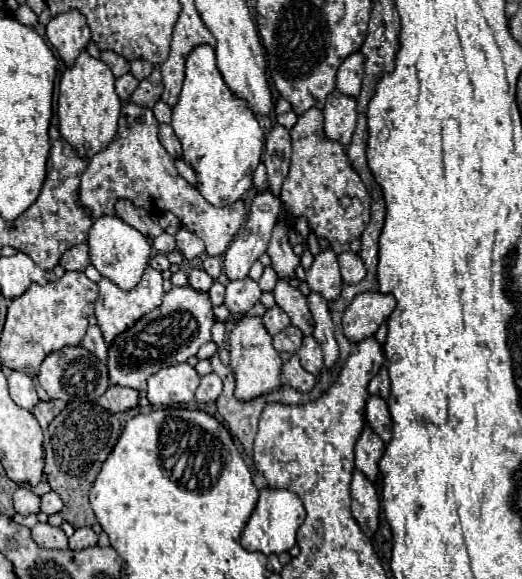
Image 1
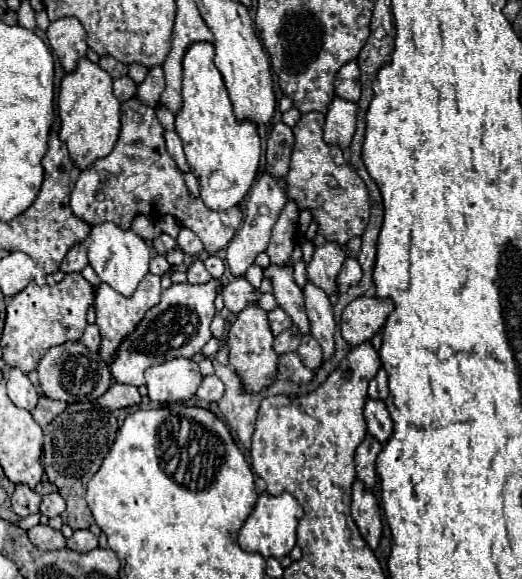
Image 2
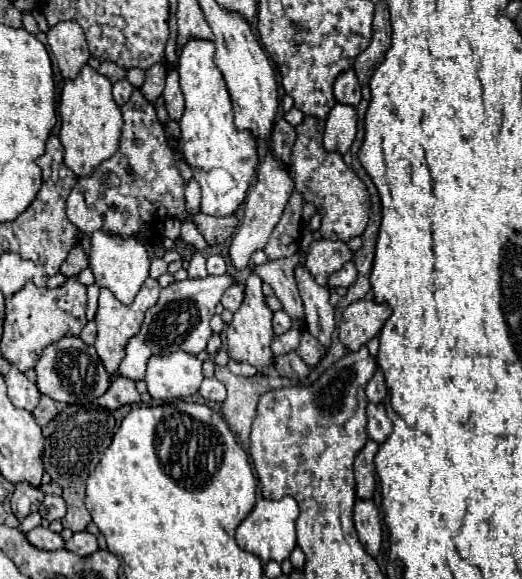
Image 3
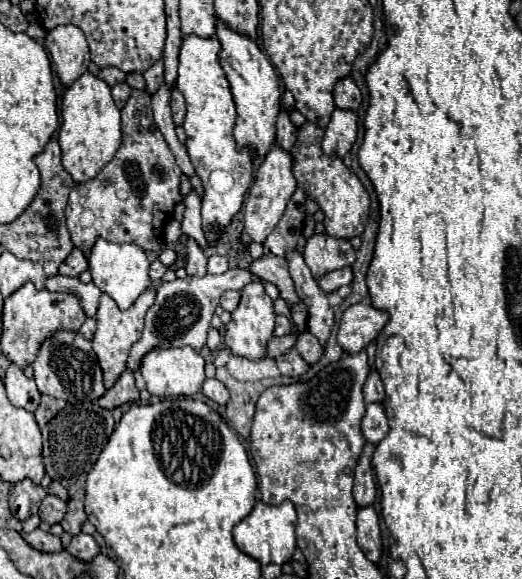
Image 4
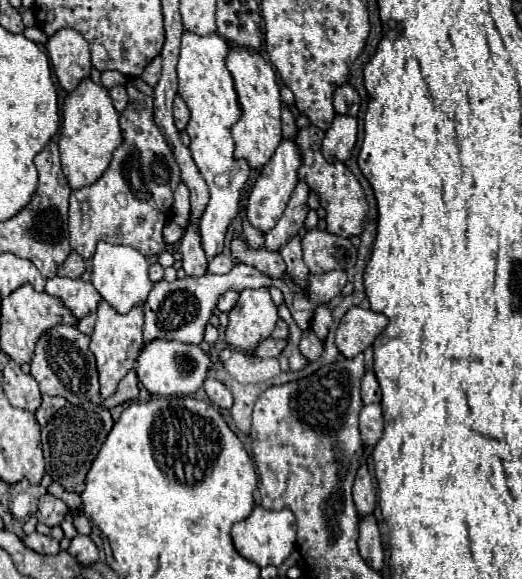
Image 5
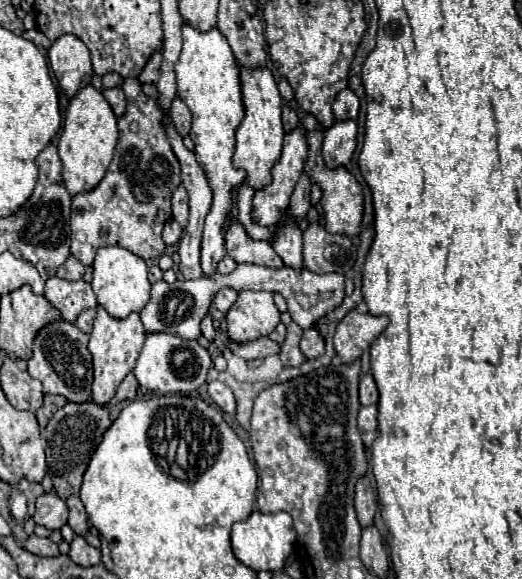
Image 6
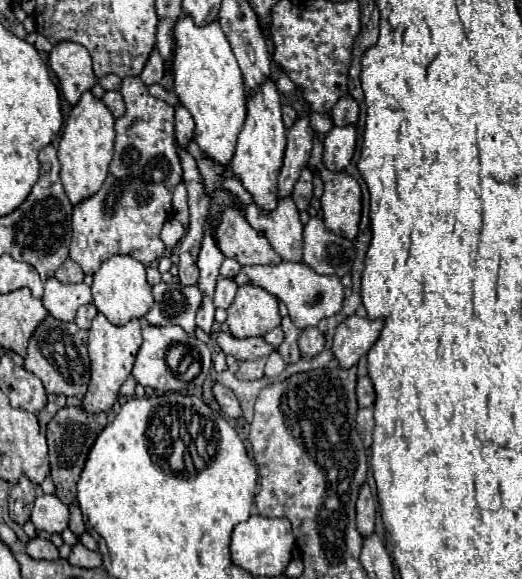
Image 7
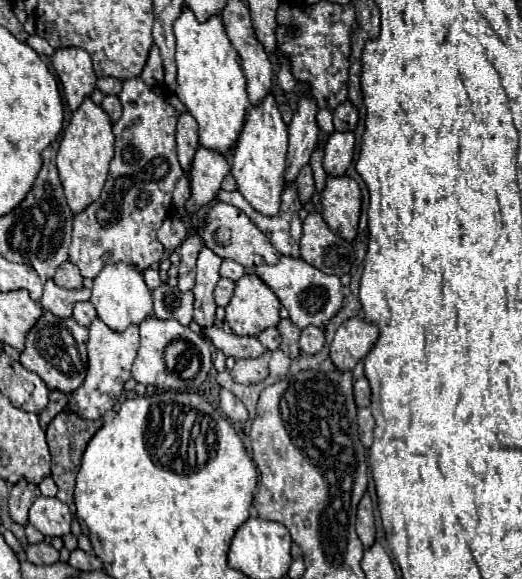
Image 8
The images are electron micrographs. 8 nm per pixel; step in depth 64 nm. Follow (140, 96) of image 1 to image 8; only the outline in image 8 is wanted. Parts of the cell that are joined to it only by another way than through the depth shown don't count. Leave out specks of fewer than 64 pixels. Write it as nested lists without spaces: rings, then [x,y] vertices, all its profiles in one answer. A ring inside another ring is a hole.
[[[156,44],[150,48],[150,56],[148,56],[148,62],[146,62],[146,66],[144,66],[140,78],[142,78],[148,86],[162,86],[162,84],[164,84],[162,58],[160,58],[160,50],[156,48]]]

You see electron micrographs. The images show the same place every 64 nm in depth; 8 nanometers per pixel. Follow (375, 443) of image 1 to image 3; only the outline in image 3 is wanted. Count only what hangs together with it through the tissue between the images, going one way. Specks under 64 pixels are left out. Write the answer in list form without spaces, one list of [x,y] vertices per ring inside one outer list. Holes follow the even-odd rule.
[[[368,440],[366,446],[360,450],[354,462],[356,470],[356,498],[358,500],[370,500],[376,488],[376,476],[374,467],[374,454],[378,452],[378,444],[374,440]]]

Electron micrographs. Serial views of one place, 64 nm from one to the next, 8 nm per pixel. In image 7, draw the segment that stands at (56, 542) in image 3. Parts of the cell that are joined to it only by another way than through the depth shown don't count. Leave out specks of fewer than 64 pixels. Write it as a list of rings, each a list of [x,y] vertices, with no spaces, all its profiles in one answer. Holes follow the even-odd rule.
[[[34,538],[26,544],[26,554],[32,556],[34,560],[56,560],[58,558],[58,548],[44,538]]]

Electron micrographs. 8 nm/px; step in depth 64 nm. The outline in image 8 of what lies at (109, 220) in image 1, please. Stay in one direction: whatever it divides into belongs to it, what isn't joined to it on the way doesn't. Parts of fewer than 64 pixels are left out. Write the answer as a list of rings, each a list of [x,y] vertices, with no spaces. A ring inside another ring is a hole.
[[[114,264],[106,266],[96,278],[92,286],[92,304],[98,312],[98,318],[108,324],[114,332],[124,332],[130,324],[140,324],[152,314],[152,296],[148,286],[142,280],[142,274],[130,264]]]

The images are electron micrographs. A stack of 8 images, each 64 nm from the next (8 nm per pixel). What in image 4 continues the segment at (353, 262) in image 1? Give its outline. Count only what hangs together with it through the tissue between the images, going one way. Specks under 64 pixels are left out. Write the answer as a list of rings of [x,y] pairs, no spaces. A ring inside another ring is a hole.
[[[350,268],[332,270],[332,272],[316,278],[316,282],[318,282],[318,286],[320,286],[326,294],[330,294],[330,292],[338,290],[340,286],[346,286],[346,284],[352,282],[352,270],[350,270]]]

